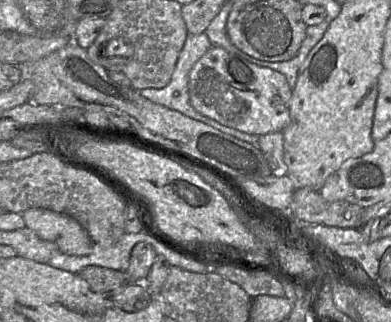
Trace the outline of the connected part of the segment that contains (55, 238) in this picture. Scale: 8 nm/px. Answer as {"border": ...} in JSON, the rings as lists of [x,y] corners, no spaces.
{"border":[[[29,209],[22,217],[26,228],[56,244],[61,253],[86,256],[92,252],[93,242],[87,231],[72,217],[49,209]]]}

